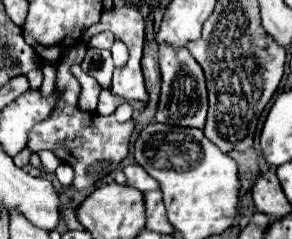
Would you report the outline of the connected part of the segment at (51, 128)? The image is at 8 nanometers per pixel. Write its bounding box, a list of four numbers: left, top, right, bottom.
[28,46,134,190]

